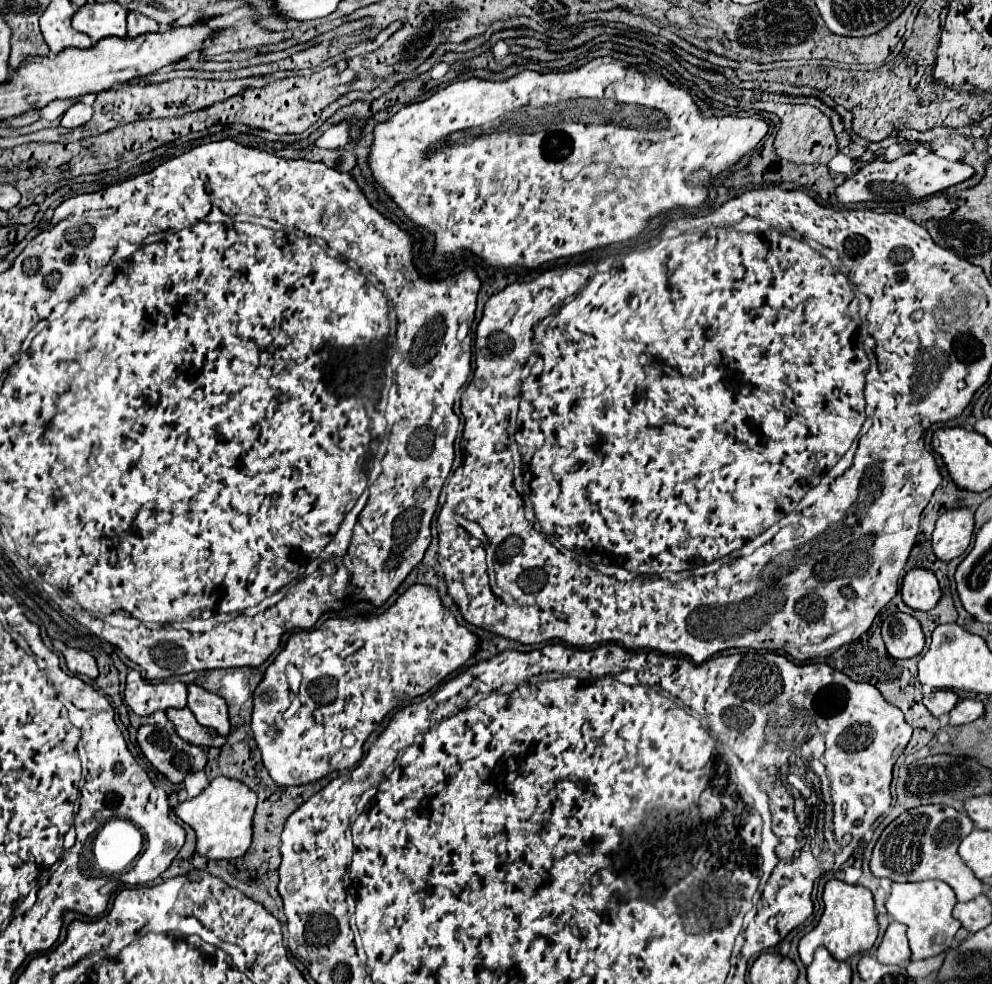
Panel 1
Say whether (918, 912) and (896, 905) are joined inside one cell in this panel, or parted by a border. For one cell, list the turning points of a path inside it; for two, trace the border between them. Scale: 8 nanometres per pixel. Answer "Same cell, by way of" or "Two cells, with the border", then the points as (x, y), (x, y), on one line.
Same cell, by way of (907, 907)

